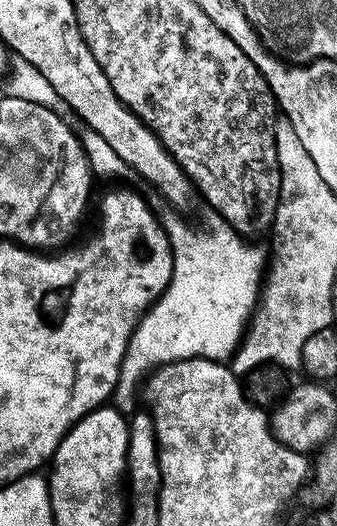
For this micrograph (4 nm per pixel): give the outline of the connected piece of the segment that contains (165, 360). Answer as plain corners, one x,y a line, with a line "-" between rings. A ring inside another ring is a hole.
222,216
215,217
205,229
200,230
176,217
163,222
164,231
172,245
172,278
163,293
155,298
150,312
139,320
135,328
134,340
127,346
124,363
120,367
121,386
132,385
138,380
141,382
149,367
181,361
186,357
206,357
211,361
227,362
241,346
246,333
244,324
252,308
258,305
260,268
264,265
264,257
258,250
248,249
247,243
236,234
239,232

